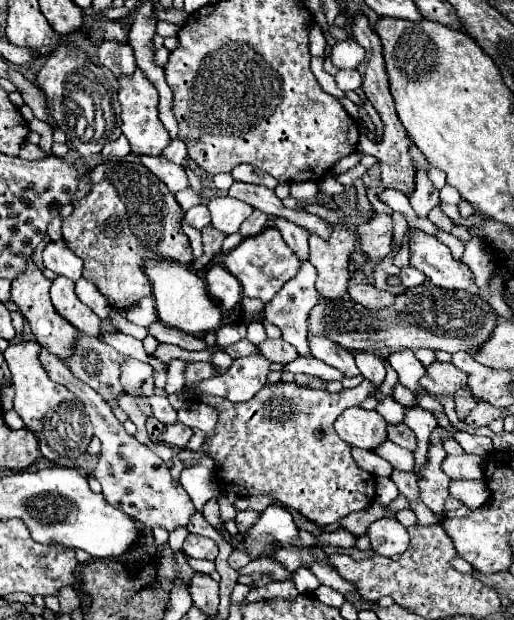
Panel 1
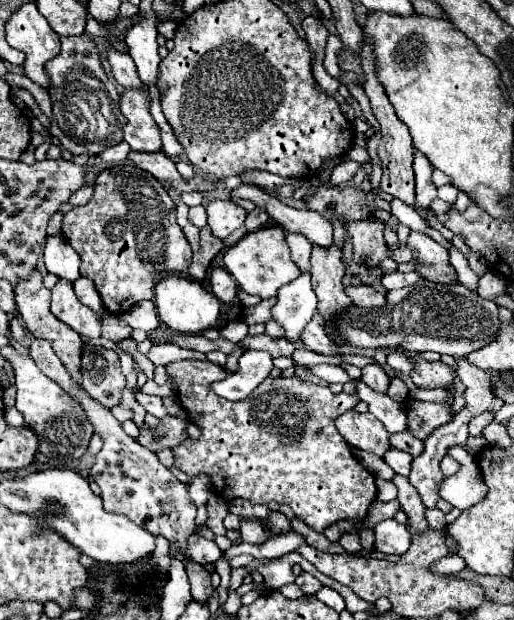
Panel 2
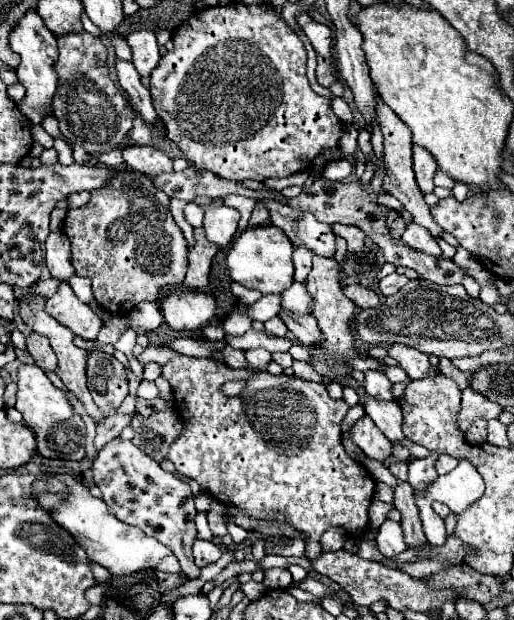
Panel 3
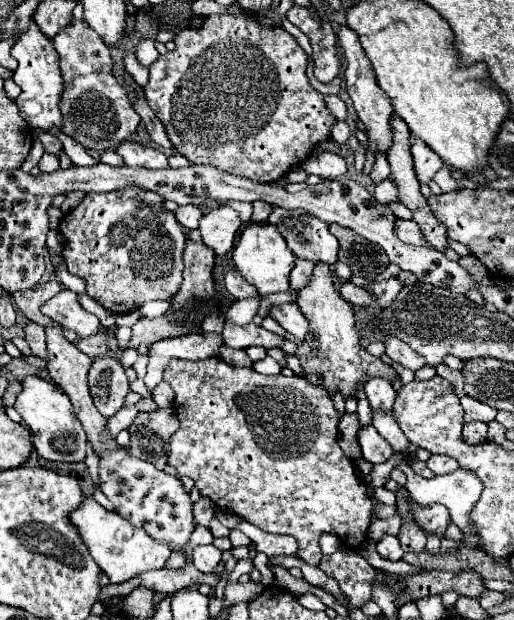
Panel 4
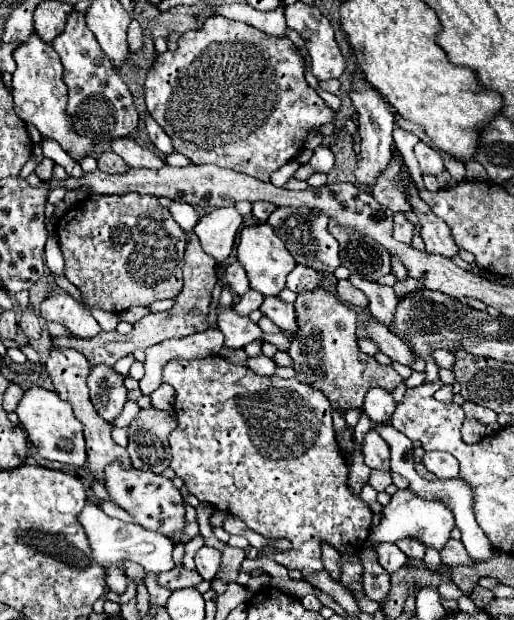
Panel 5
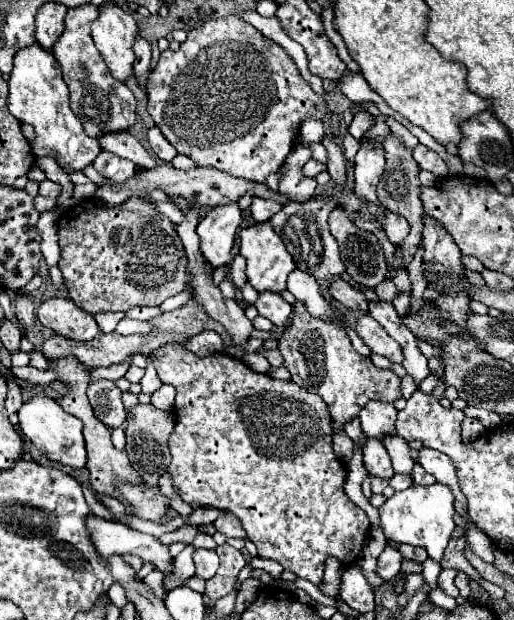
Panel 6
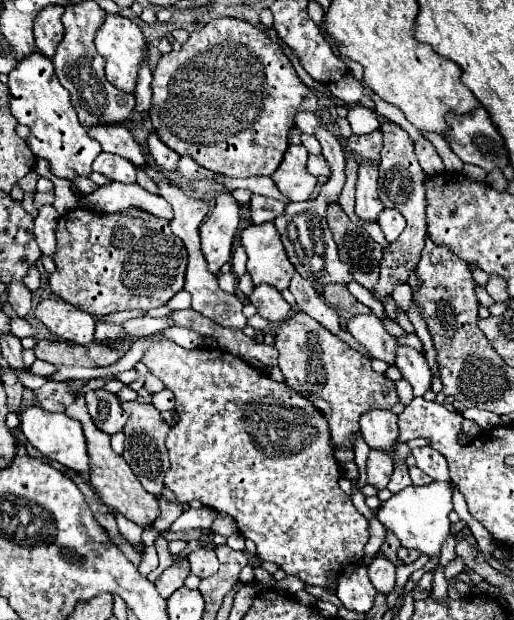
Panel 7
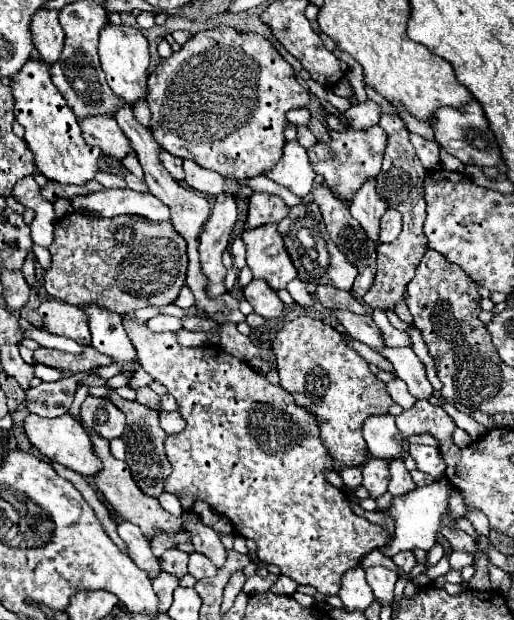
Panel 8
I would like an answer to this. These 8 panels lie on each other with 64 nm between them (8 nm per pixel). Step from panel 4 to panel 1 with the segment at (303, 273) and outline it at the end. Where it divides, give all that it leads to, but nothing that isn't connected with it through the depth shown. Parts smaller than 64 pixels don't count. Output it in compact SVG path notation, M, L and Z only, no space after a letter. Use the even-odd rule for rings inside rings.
M276 218L276 228L280 230L282 238L286 240L286 244L294 250L294 254L300 260L308 256L308 232L304 228L300 228L284 218Z

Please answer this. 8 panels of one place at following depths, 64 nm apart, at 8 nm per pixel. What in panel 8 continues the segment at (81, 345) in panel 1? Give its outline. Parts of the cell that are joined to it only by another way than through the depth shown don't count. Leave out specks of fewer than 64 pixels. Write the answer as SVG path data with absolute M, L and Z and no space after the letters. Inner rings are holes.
M88 396L82 402L80 416L82 416L82 420L88 428L98 432L106 440L112 440L112 438L120 436L122 430L124 430L124 424L126 424L124 412L120 412L112 404L112 400L108 400L106 396L102 396L102 398Z

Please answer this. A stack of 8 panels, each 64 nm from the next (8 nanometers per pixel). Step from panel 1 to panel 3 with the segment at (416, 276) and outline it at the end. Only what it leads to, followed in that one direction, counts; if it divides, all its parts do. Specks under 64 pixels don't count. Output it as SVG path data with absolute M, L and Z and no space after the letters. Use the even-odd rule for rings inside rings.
M388 274L386 278L382 278L380 280L380 292L384 294L384 296L390 296L390 294L394 294L394 292L398 292L404 284L408 284L410 282L410 278L408 276L402 276L402 274Z

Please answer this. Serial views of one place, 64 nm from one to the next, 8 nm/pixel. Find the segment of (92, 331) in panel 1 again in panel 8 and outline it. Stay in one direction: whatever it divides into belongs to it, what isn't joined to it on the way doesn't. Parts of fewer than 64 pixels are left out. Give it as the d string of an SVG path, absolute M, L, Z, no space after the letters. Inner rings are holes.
M46 300L40 304L38 314L50 334L72 338L82 346L90 344L88 318L82 314L80 308L60 300Z

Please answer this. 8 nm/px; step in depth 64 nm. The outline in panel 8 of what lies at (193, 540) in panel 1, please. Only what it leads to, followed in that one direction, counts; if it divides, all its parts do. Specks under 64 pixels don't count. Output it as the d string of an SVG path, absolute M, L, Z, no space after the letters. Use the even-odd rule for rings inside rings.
M192 552L190 554L190 564L188 564L188 572L200 580L200 578L208 578L208 576L216 576L218 568L206 558L206 556L200 556L198 552Z

